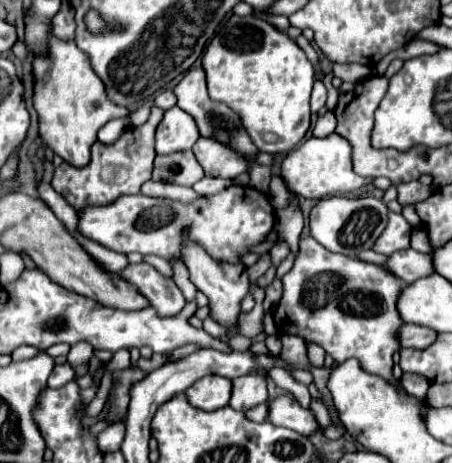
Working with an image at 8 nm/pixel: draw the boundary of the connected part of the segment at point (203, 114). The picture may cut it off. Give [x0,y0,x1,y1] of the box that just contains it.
[174,67,256,161]

